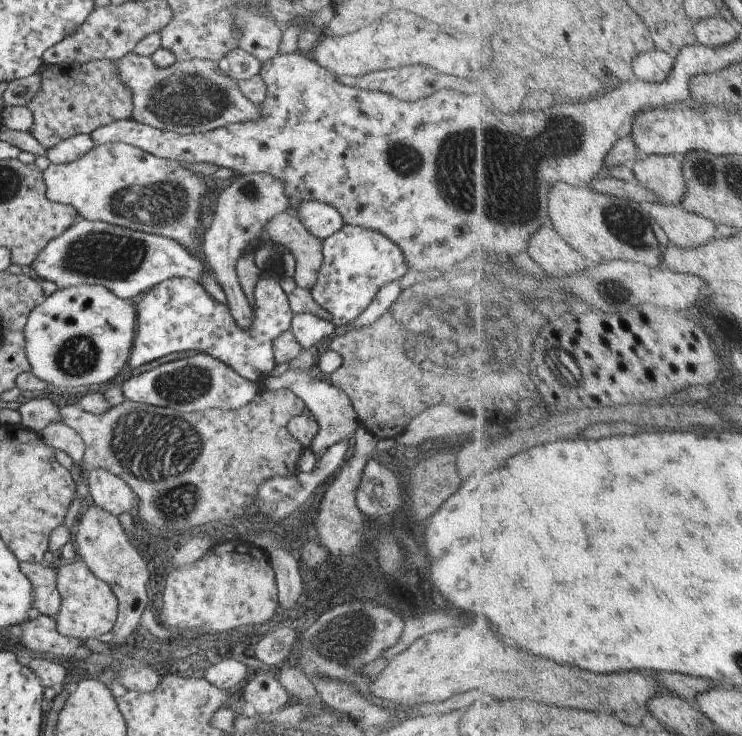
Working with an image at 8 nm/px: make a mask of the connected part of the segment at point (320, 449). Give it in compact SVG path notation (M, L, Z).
M289 366L282 376L277 378L267 377L264 380L264 384L266 389L270 391L289 389L303 401L303 404L306 405L315 417L315 423L317 423L318 428L308 448L313 454L321 455L327 448L338 443L340 440L349 440L355 434L358 423L356 420L356 412L348 396L342 390L329 384L328 381L313 380L308 375L308 372L307 369L305 371L301 371L300 369L291 371Z

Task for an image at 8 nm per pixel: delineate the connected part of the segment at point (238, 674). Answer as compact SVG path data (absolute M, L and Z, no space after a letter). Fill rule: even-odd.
M233 659L217 661L204 672L205 680L222 691L233 690L236 684L243 683L249 676L246 666Z

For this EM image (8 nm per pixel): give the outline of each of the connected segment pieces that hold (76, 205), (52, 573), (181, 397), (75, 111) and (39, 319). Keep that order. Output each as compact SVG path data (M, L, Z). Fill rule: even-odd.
M112 142L97 145L70 163L49 163L42 170L42 179L46 188L44 195L51 202L72 206L77 216L83 219L161 235L179 243L189 252L195 252L199 248L199 230L203 229L197 222L199 204L205 198L205 191L211 183L201 174L185 170L179 166L178 161L163 160L135 146Z
M40 563L19 564L21 572L32 586L34 598L33 613L54 617L57 614L60 596L56 589L56 571L54 565Z
M199 353L135 374L122 382L120 391L125 399L139 404L192 413L209 409L239 408L255 396L257 388L252 381L243 378L225 363L213 358L210 354Z
M91 59L65 67L49 65L38 75L39 90L27 101L26 108L32 114L29 133L44 149L73 135L89 134L97 127L132 116L131 91L116 75L116 64L112 59Z
M85 284L56 289L39 306L30 310L24 324L24 353L30 366L29 371L45 384L68 388L69 392L80 386L109 382L128 362L135 328L133 301L117 298L104 286Z

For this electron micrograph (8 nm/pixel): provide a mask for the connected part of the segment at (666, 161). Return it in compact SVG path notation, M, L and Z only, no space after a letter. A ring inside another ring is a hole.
M641 155L635 162L633 174L666 204L682 204L689 192L683 159L678 155Z

